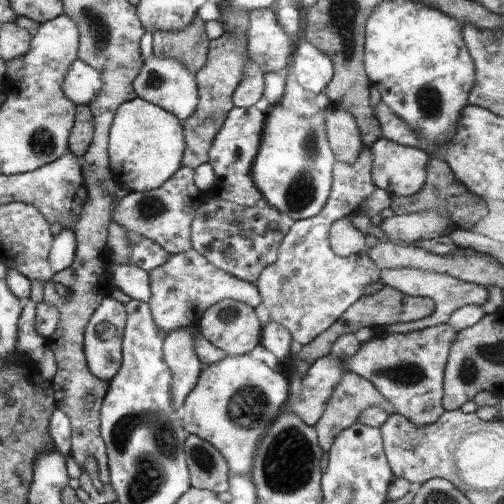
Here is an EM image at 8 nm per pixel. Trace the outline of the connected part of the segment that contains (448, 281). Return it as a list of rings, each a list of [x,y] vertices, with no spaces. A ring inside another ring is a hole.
[[[418,268],[380,269],[379,280],[385,286],[392,286],[392,288],[400,290],[400,292],[406,296],[428,296],[428,298],[434,300],[435,304],[433,313],[426,318],[422,318],[422,320],[398,322],[384,326],[388,333],[394,332],[404,334],[446,323],[448,318],[450,318],[458,308],[462,308],[462,306],[466,306],[466,304],[478,304],[478,306],[482,306],[487,302],[489,295],[488,288],[482,286],[482,284],[472,284],[472,282],[458,280],[458,278],[454,278],[454,276],[448,274],[440,274],[440,272],[424,272],[424,270],[418,270]]]

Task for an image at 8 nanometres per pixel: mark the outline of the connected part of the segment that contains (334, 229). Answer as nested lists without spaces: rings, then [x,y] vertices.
[[[348,217],[332,224],[328,235],[330,248],[340,257],[358,255],[366,250],[365,235],[350,224]]]

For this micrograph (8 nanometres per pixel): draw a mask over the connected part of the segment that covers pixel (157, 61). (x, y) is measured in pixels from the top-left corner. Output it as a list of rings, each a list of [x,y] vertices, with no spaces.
[[[152,54],[148,60],[143,60],[143,67],[135,78],[134,88],[138,97],[174,114],[181,124],[188,116],[194,114],[198,104],[198,86],[196,86],[195,75],[190,74],[190,70],[184,64],[172,58],[156,58]]]

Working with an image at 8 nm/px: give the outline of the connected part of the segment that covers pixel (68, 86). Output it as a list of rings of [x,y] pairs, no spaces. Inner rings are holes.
[[[79,58],[68,68],[64,77],[63,92],[76,104],[87,105],[96,100],[104,88],[104,78],[98,70],[84,64]]]

